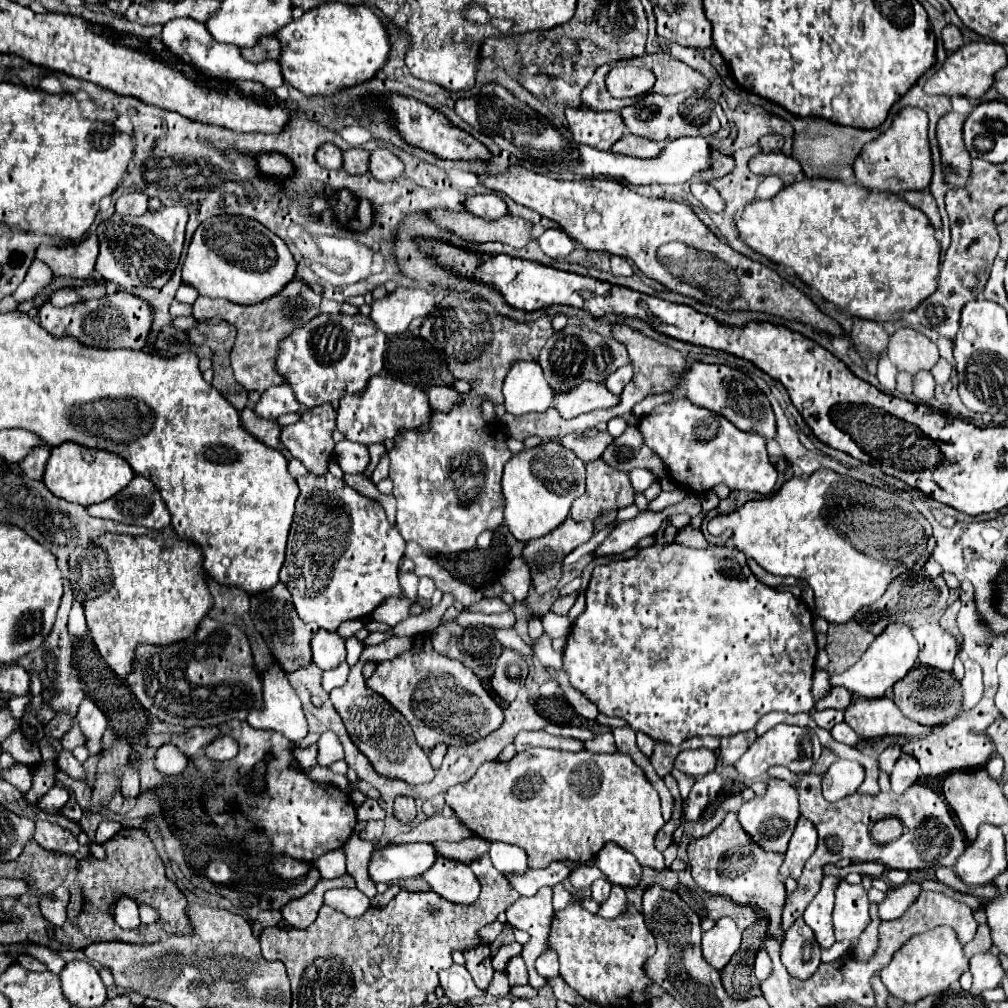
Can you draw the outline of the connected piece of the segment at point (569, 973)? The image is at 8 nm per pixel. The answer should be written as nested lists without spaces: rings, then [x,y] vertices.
[[[573,896],[573,902],[555,914],[549,948],[559,954],[561,978],[577,990],[585,1000],[599,1006],[625,1006],[633,990],[641,992],[651,980],[643,972],[643,962],[655,954],[655,936],[647,930],[643,916],[629,904],[629,910],[615,920],[605,920],[587,912],[581,906],[581,898]]]

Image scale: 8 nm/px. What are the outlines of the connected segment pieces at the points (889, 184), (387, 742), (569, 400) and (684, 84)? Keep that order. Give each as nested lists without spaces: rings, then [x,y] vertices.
[[[903,108],[891,128],[863,148],[863,154],[855,160],[855,176],[861,186],[877,192],[903,194],[907,190],[929,190],[933,162],[927,138],[927,114],[919,108]]]
[[[363,660],[357,662],[355,668],[349,672],[349,680],[341,686],[331,690],[331,702],[339,716],[343,718],[343,724],[353,740],[353,744],[369,758],[377,774],[385,778],[397,778],[405,780],[409,784],[425,784],[431,782],[435,776],[435,770],[431,768],[429,756],[417,746],[413,738],[413,730],[409,728],[409,722],[399,714],[383,696],[369,690],[361,678]]]
[[[583,382],[583,386],[569,390],[567,394],[555,396],[555,408],[563,418],[575,418],[579,414],[597,410],[597,408],[613,408],[619,404],[619,396],[611,394],[605,384]]]
[[[669,54],[663,56],[663,60],[659,60],[659,72],[655,76],[657,76],[657,82],[653,92],[659,92],[659,94],[677,94],[683,90],[709,88],[709,80],[703,74],[689,68],[681,60],[671,58]]]

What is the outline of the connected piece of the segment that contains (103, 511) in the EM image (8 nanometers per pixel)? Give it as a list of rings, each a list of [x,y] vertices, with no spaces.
[[[135,474],[133,480],[109,500],[87,506],[87,512],[89,516],[109,518],[149,530],[161,530],[171,522],[169,510],[159,498],[159,490],[149,478],[143,478],[139,474]]]

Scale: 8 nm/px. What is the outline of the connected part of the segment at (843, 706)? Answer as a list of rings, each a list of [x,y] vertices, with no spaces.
[[[833,688],[831,694],[819,704],[823,708],[837,708],[837,710],[847,710],[851,706],[851,700],[853,700],[853,694],[849,690],[843,690],[843,688]]]

